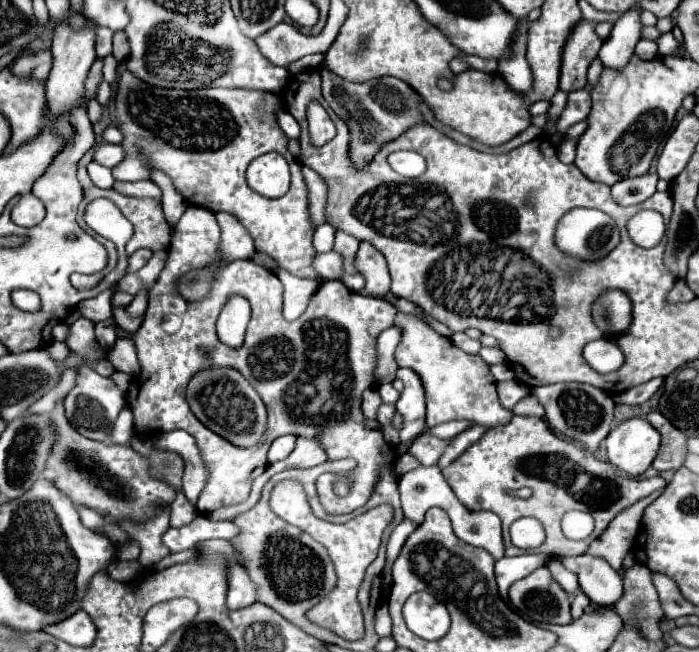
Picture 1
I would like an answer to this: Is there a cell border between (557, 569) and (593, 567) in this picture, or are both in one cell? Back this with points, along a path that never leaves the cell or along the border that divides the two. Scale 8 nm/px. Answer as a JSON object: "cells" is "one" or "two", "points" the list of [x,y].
{"cells":"two","points":[[559,559],[559,562],[567,570],[578,575],[580,591]]}

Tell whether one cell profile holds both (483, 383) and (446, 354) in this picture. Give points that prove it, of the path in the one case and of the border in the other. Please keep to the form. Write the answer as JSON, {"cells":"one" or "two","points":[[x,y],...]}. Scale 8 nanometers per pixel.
{"cells":"one","points":[[461,369]]}

